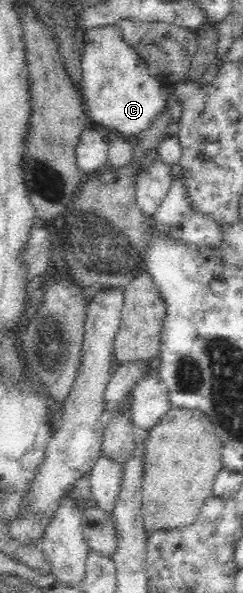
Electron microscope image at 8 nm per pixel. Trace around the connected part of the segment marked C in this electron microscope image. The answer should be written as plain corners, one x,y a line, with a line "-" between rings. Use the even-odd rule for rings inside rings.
114,25
92,27
87,44
82,47
81,69
80,90
85,99
86,113
94,121
100,123
104,129
122,135
126,139
136,136
139,132
144,132
160,116
168,101
170,102
168,86
149,73
142,57
138,55
135,49
120,39

